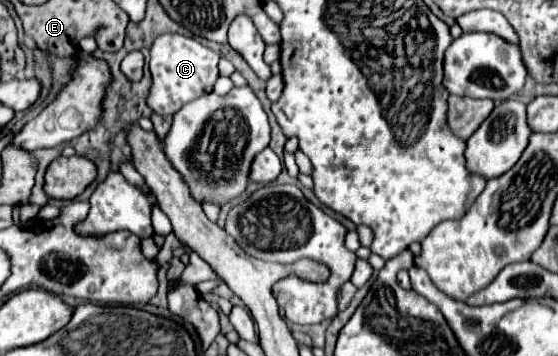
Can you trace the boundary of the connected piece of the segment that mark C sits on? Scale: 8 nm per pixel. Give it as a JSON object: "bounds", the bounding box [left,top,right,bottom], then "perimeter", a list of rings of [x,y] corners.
{"bounds":[147,33,219,115],"perimeter":[[[163,33],[155,37],[151,45],[151,61],[149,61],[153,85],[147,97],[147,105],[159,115],[173,115],[185,103],[211,93],[213,83],[219,77],[217,63],[219,63],[219,53],[199,43],[197,39],[179,33]]]}

